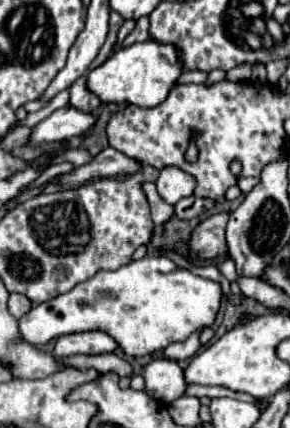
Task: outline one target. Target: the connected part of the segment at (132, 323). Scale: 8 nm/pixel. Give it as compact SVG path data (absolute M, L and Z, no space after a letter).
M146 256L114 272L100 270L70 292L34 306L18 320L18 330L20 338L34 346L64 334L102 330L118 342L126 356L134 358L162 350L170 342L184 342L192 332L212 326L220 302L220 282L196 276L166 256Z

